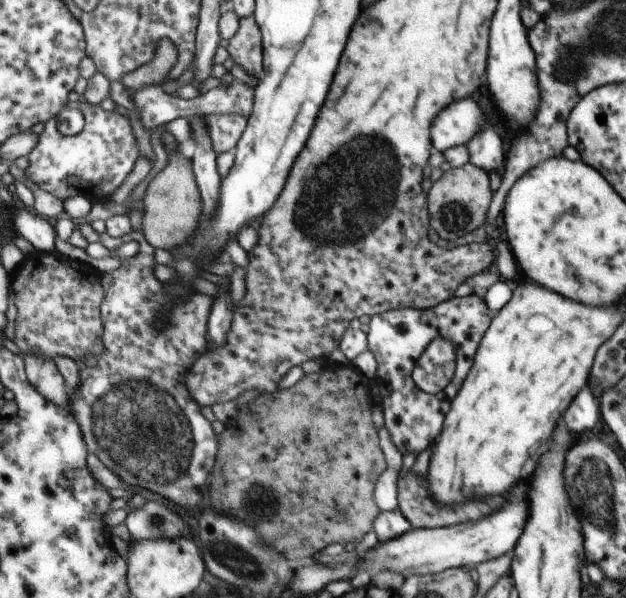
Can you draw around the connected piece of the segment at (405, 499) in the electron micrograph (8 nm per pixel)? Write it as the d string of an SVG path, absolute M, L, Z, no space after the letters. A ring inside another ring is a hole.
M412 470L406 477L399 478L397 484L399 509L401 513L409 520L414 529L429 529L434 527L448 526L448 524L460 524L465 522L474 522L480 518L486 518L488 514L494 514L494 510L500 510L500 506L504 504L504 496L492 496L492 498L482 498L482 500L474 500L468 502L464 506L456 506L456 508L448 508L438 504L427 491L426 475L418 477L414 475Z

